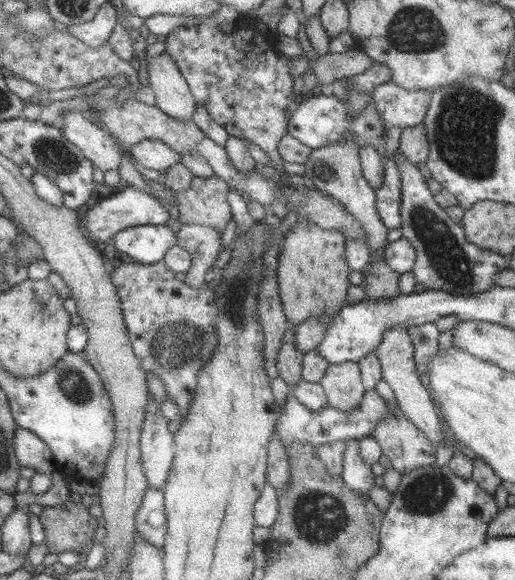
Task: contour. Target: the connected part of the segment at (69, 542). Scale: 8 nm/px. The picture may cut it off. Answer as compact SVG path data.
M76 498L58 506L43 507L40 522L46 535L42 544L58 556L62 552L80 554L84 542L92 540L96 530L96 520Z

